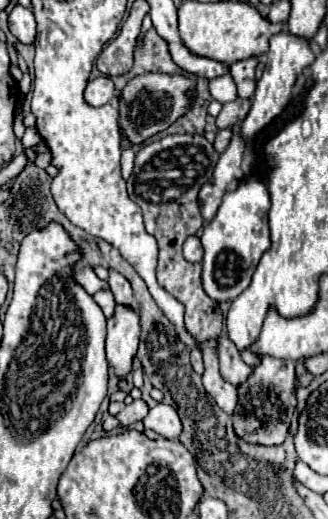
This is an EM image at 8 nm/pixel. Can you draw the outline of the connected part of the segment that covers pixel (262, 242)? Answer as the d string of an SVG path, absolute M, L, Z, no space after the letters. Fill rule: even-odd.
M252 175L244 179L238 189L224 195L216 217L204 227L204 233L200 237L204 247L202 285L214 301L232 301L250 285L260 257L270 247L268 209L270 197L266 183L260 175Z

